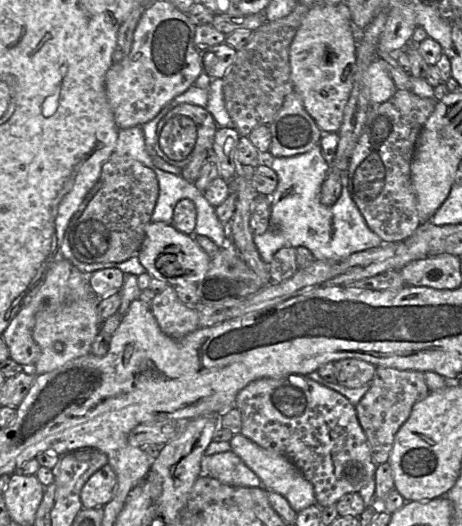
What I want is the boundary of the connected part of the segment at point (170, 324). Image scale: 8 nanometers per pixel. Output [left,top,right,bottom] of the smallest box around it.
[151,286,200,339]

